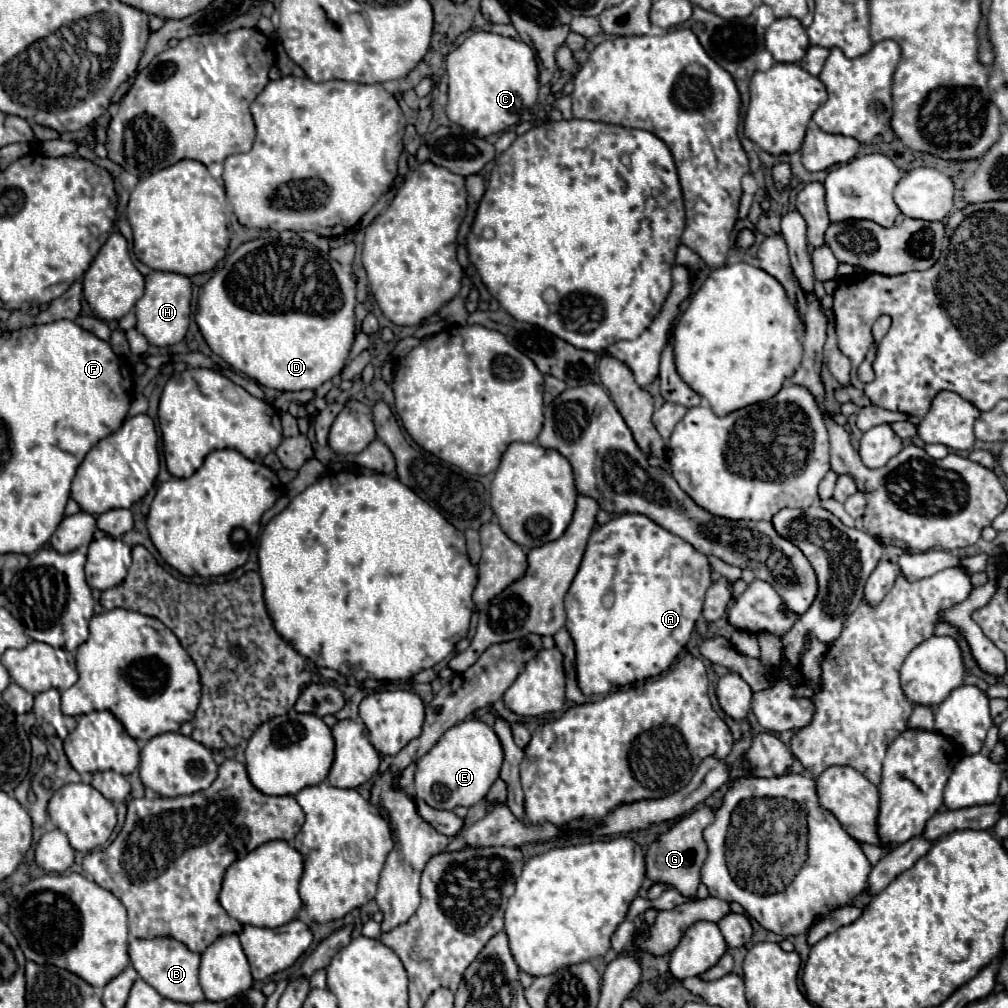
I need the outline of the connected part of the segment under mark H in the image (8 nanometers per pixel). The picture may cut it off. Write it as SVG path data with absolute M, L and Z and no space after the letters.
M152 271L146 277L146 291L142 299L136 303L136 329L148 339L150 345L168 347L176 345L184 339L188 325L190 325L190 297L192 297L192 283L188 277L178 273L164 273Z

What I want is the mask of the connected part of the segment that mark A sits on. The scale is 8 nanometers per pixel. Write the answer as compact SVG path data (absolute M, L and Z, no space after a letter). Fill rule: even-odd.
M622 513L614 519L610 519L608 523L604 523L600 529L596 529L590 539L588 539L588 547L584 551L584 557L582 557L582 563L580 563L580 569L564 597L564 607L566 607L566 615L568 615L568 621L566 621L566 629L568 633L572 635L572 641L576 645L576 675L578 675L578 687L584 695L608 695L612 689L616 687L622 687L622 685L628 685L628 683L634 683L634 681L642 681L642 679L648 679L648 677L658 677L662 671L666 671L672 661L676 659L676 655L684 649L684 645L688 643L692 631L694 631L694 625L698 621L698 617L702 615L702 603L704 603L704 593L706 589L712 585L712 577L710 577L710 565L708 565L708 559L696 551L690 543L686 543L684 539L672 535L670 531L662 529L660 525L656 525L652 519L648 519L646 515L640 515L640 513ZM612 591L614 593L614 601L610 607L604 607L602 599L604 595Z

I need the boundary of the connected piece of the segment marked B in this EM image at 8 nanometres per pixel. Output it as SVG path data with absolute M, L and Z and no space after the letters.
M156 937L156 939L134 939L130 941L130 961L138 975L148 981L162 997L168 997L172 1001L180 1003L196 1003L204 999L202 987L198 983L198 967L200 967L200 955L192 953L184 943L172 939L172 937Z

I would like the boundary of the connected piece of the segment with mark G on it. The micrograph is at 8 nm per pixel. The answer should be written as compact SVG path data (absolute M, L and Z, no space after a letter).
M704 805L696 809L694 813L680 819L670 831L662 833L658 841L654 841L646 853L646 869L648 879L652 883L666 883L678 891L682 891L684 897L696 897L698 885L700 885L700 869L708 857L708 845L704 841L702 831L714 821L714 809Z

